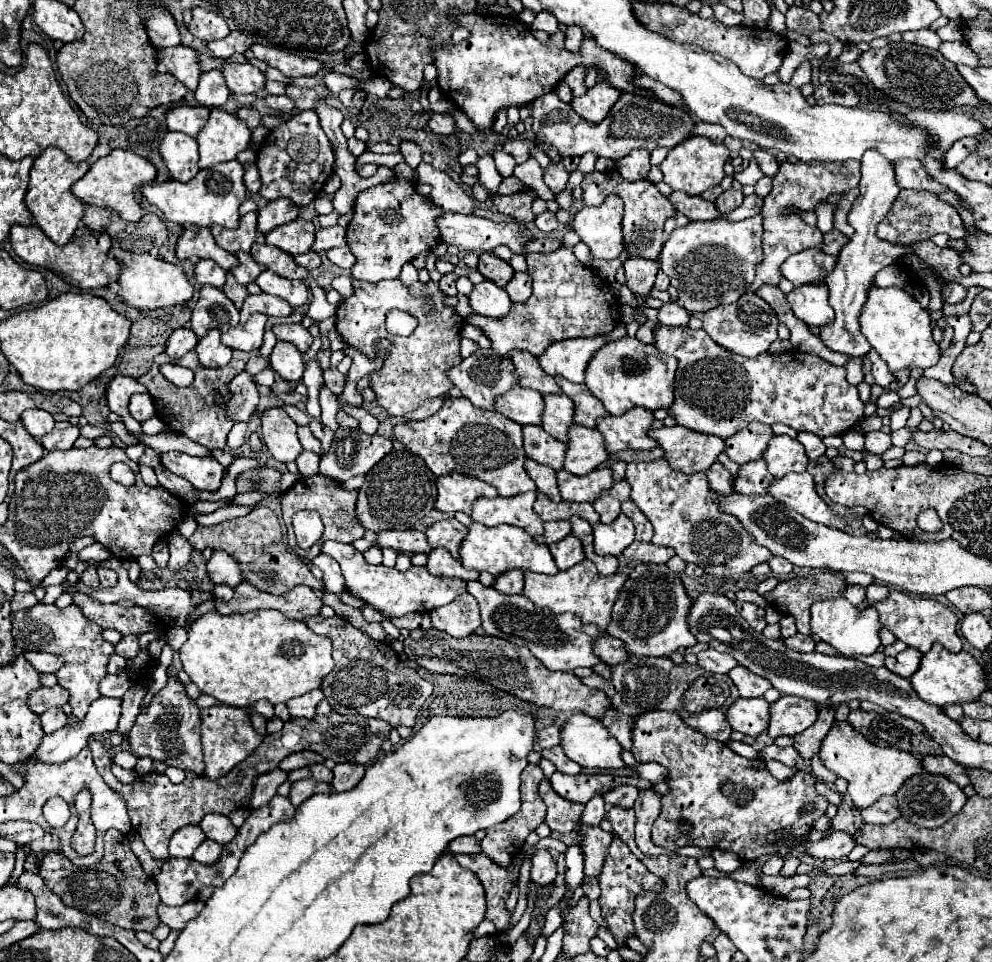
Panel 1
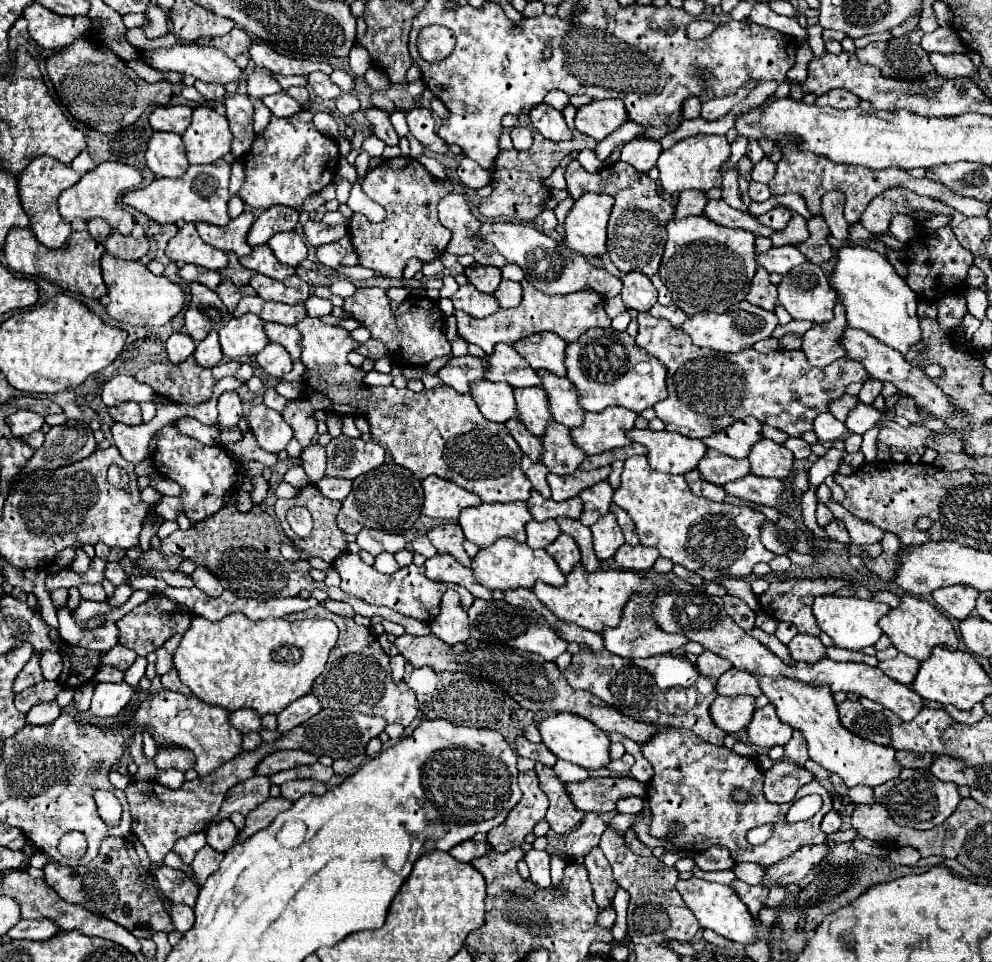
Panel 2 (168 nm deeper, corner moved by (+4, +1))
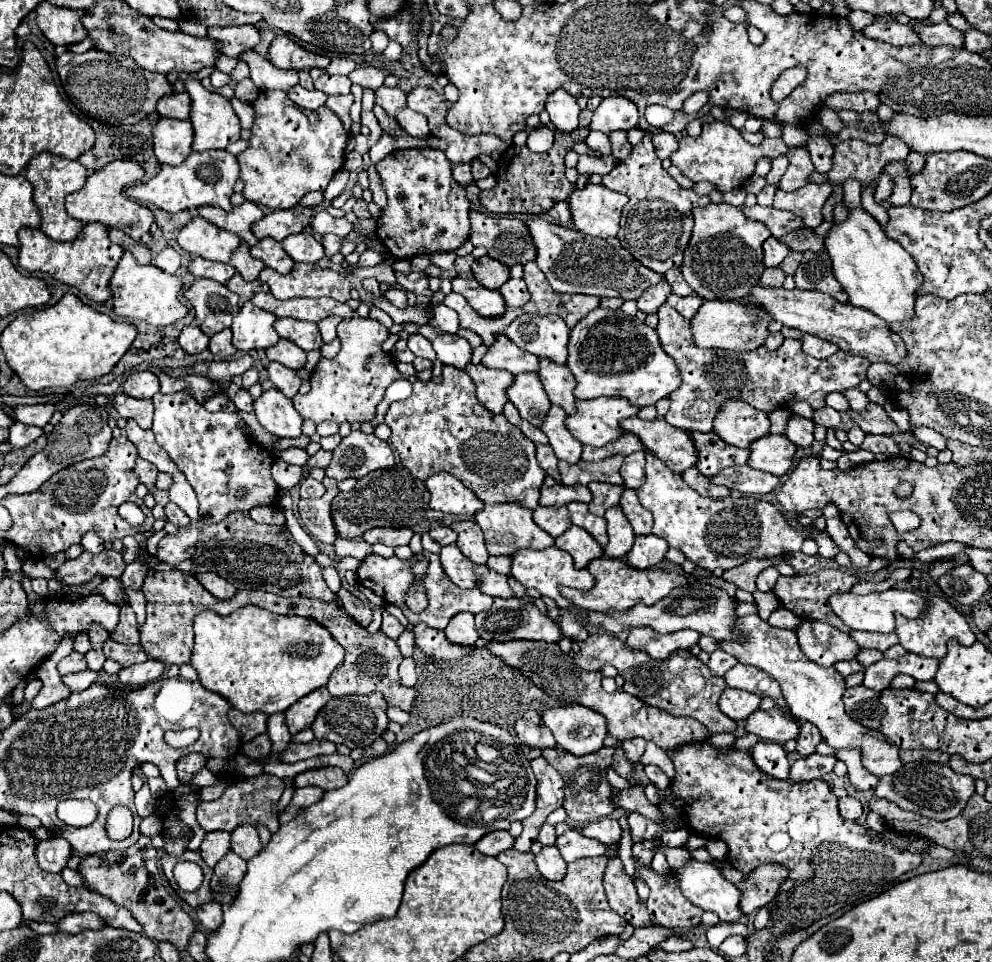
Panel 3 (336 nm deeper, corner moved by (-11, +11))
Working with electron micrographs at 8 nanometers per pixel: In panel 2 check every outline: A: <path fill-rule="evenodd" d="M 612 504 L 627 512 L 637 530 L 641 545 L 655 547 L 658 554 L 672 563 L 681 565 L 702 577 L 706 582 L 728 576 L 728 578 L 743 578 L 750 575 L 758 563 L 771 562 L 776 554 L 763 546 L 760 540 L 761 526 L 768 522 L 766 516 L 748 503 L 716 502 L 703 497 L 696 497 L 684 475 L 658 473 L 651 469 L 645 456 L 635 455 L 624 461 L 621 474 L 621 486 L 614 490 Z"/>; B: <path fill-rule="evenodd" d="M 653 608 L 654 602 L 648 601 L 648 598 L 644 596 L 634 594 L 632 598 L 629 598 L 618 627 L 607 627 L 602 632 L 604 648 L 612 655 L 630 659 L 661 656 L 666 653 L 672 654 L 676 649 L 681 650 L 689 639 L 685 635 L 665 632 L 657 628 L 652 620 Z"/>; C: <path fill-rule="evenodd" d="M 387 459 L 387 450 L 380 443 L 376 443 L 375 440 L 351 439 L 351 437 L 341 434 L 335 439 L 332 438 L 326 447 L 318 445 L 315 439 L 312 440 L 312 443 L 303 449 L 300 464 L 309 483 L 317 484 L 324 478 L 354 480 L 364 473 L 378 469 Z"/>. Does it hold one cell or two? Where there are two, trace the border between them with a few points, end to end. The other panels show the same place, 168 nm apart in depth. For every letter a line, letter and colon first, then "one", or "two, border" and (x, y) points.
A: one
B: one
C: two, border (326, 447), (325, 462), (324, 477)

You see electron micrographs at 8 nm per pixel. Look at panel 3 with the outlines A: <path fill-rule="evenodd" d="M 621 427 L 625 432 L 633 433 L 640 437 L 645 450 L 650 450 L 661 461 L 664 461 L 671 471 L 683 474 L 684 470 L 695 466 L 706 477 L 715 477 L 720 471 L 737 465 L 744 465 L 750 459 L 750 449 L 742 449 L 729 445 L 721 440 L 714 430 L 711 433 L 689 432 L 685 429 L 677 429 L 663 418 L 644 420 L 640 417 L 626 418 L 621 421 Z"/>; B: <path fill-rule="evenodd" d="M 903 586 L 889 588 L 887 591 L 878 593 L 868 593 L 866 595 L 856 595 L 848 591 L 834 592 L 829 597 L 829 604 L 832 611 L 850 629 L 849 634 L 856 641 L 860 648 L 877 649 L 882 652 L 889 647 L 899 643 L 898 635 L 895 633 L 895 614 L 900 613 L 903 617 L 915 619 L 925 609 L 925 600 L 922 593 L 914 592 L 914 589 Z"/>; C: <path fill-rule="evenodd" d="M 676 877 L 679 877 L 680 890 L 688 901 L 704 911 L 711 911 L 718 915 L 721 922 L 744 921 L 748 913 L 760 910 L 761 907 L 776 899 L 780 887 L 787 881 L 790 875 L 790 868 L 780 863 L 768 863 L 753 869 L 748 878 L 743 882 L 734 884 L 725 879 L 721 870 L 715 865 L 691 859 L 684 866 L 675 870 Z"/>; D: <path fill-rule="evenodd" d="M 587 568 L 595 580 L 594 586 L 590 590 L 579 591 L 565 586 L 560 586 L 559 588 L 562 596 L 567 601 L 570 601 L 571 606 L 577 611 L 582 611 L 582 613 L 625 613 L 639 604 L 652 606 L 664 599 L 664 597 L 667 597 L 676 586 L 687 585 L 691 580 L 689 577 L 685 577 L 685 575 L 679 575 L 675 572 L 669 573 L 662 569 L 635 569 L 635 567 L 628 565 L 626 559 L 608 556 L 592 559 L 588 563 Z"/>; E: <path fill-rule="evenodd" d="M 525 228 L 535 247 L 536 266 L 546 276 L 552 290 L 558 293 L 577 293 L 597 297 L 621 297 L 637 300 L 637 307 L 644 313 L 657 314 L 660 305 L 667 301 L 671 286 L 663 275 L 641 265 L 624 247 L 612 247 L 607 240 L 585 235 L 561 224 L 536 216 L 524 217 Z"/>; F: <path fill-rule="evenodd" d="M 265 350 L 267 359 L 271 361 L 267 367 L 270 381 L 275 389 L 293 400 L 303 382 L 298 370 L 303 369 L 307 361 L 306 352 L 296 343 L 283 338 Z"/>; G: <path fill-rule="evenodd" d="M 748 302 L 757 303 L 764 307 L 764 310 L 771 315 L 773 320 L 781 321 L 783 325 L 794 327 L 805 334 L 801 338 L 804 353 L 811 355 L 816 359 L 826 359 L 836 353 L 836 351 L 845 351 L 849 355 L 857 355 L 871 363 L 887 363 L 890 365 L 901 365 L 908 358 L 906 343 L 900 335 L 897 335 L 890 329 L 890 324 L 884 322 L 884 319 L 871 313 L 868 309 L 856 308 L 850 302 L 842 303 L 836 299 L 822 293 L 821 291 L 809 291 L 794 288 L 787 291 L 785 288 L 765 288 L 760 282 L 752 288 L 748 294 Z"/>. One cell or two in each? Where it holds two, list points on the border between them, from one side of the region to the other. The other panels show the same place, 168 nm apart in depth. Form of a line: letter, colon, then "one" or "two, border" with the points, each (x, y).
A: two, border (689, 432), (688, 434), (697, 448), (697, 461), (695, 465)
B: two, border (852, 630), (879, 633), (894, 632)
C: two, border (737, 884), (742, 894), (739, 899), (740, 908), (745, 916)
D: one
E: two, border (664, 280), (651, 284), (637, 299)
F: two, border (271, 362), (281, 362), (285, 366), (297, 370)
G: two, border (805, 334), (816, 334), (826, 340), (830, 340), (839, 349)

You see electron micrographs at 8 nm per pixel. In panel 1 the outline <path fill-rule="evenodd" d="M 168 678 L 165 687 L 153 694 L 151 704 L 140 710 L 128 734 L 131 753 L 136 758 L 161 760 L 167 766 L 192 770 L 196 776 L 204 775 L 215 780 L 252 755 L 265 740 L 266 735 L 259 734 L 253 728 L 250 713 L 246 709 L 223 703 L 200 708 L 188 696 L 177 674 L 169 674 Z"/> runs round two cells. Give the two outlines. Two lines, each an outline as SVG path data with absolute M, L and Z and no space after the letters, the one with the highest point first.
M169 674L167 684L153 694L151 704L140 710L133 728L128 734L131 753L136 758L148 757L150 760L165 762L182 770L192 770L204 775L205 762L201 743L201 709L188 696L184 684L177 674Z
M223 703L201 709L201 736L205 762L204 776L208 776L210 780L227 774L236 764L252 755L266 738L266 735L259 734L253 728L250 713L246 709L226 706Z

